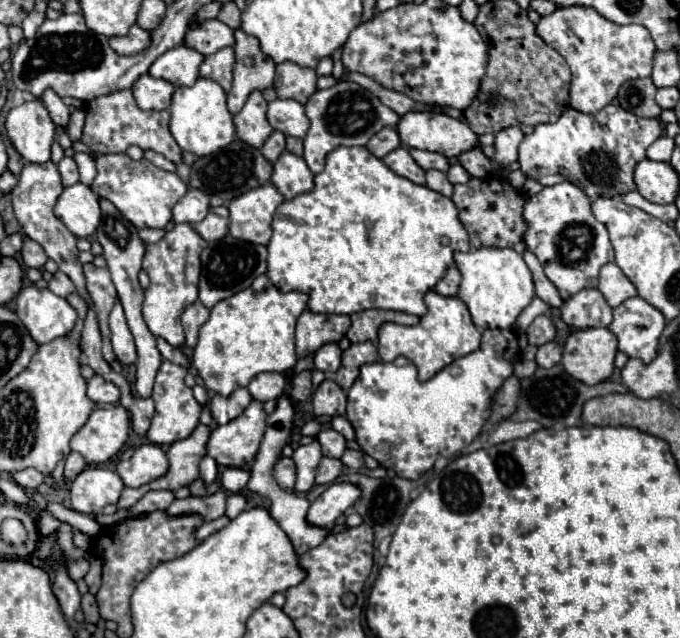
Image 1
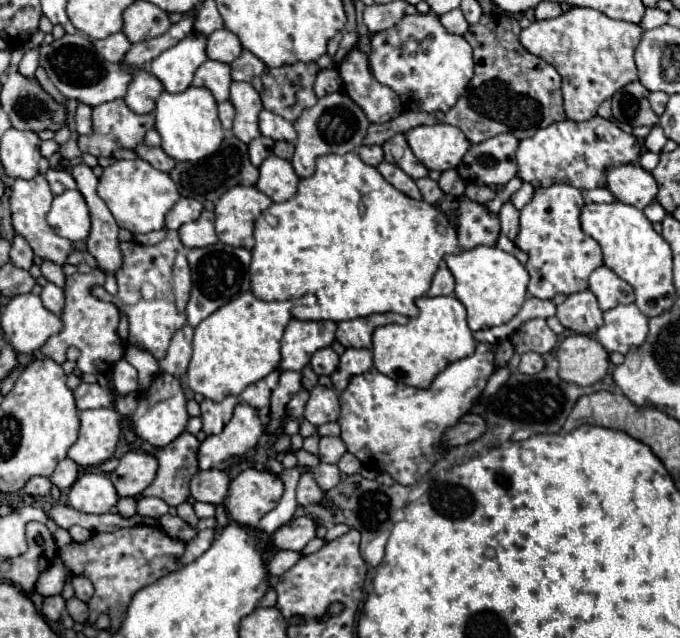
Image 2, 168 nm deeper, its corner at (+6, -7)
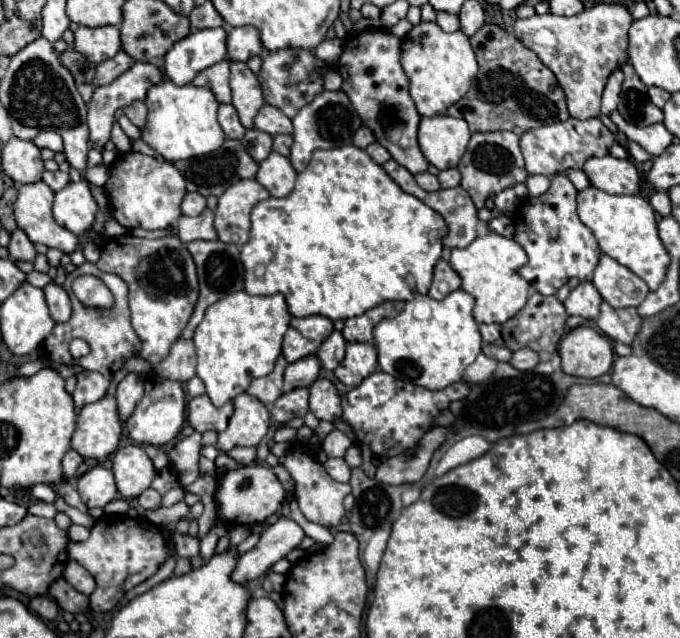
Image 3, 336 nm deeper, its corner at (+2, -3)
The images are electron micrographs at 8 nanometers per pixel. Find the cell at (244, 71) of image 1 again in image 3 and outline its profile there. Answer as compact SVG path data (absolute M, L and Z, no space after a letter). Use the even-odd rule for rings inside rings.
M220 104L220 108L218 108L218 124L224 130L226 138L232 138L232 140L240 140L244 136L244 132L246 132L246 128L240 124L236 108L232 104Z

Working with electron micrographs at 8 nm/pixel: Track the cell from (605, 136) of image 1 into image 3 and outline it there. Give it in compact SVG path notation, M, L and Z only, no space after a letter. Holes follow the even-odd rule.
M568 118L566 122L540 126L520 136L520 148L526 160L528 174L546 174L546 176L560 174L566 168L580 168L584 164L584 158L606 156L612 144L614 144L614 136L600 122L600 118L588 118L588 120Z

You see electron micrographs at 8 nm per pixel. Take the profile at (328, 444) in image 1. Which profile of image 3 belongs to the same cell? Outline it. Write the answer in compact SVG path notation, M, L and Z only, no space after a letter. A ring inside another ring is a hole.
M332 430L332 432L324 438L324 442L322 442L322 448L324 448L324 452L328 454L328 458L344 456L350 446L352 446L352 440L350 440L344 432L340 432L340 430Z

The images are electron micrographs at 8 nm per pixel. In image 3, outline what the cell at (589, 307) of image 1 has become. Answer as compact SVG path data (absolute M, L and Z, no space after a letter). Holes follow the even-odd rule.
M580 282L564 300L566 312L570 316L582 316L586 320L596 318L596 314L600 312L600 304L602 304L602 296L592 282Z

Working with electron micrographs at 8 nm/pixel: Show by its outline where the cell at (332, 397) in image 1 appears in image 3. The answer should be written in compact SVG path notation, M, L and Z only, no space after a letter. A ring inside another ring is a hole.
M318 378L310 386L310 410L318 420L326 420L326 422L334 422L336 418L342 416L340 396L330 380Z

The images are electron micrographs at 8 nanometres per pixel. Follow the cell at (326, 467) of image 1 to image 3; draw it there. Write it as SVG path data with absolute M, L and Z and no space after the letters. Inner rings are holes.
M328 458L326 462L324 462L324 468L328 470L328 474L334 478L334 480L338 480L338 482L348 482L350 480L350 466L346 464L346 460L344 458Z

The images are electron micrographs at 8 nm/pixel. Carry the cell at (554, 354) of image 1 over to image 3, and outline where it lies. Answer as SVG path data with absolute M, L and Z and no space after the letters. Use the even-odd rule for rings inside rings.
M520 348L520 350L512 352L512 358L510 358L510 364L512 364L516 370L530 370L530 368L534 368L538 362L540 362L538 354L536 354L534 350L528 350L528 348Z

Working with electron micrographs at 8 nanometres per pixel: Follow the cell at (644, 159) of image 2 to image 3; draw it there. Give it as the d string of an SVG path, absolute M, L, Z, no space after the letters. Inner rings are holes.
M628 140L626 150L628 150L628 154L630 154L636 162L646 162L646 160L650 160L650 158L652 158L644 148L640 148L640 146L638 146L636 142L632 142L632 140Z

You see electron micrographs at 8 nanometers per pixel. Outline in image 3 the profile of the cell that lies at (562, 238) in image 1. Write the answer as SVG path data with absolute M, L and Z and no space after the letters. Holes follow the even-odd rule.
M556 174L546 194L528 198L520 208L522 222L516 222L514 240L524 248L528 262L518 268L518 274L544 296L556 294L574 276L582 282L590 280L600 258L592 230L584 226L576 214L576 192L564 174Z

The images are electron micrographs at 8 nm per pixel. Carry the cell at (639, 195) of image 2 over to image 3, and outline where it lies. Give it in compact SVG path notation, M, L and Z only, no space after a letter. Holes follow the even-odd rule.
M614 156L588 158L582 166L590 184L608 194L640 194L642 180L630 160Z

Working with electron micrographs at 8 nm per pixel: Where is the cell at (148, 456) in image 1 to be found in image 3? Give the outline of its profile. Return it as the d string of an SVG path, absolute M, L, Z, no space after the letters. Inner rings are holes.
M130 444L116 450L112 458L112 472L118 486L118 492L130 500L140 496L156 476L156 468L142 446Z

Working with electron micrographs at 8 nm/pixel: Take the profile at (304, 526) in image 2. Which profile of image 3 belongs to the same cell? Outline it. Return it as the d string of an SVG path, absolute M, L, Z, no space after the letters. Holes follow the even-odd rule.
M282 516L276 524L264 530L260 542L252 550L238 558L230 578L238 584L248 584L260 578L264 572L272 568L272 564L276 564L290 550L294 550L304 536L304 530L294 520Z

